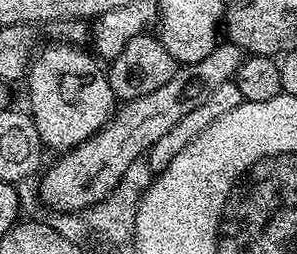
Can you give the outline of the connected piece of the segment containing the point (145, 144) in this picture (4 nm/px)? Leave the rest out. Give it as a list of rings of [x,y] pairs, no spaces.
[[[218,43],[206,59],[199,63],[190,63],[189,65],[180,65],[173,77],[165,83],[164,86],[158,87],[158,91],[150,91],[150,95],[142,95],[133,101],[123,102],[112,114],[112,118],[104,124],[99,133],[95,133],[91,139],[82,142],[77,149],[70,149],[59,154],[60,157],[48,170],[43,170],[39,178],[40,195],[39,200],[45,205],[49,205],[49,210],[57,213],[78,212],[90,205],[98,204],[100,200],[106,199],[115,188],[118,187],[122,175],[126,174],[126,169],[135,161],[141,160],[147,154],[149,147],[158,143],[178,119],[183,119],[189,111],[194,111],[194,107],[210,99],[210,95],[219,85],[235,78],[238,67],[243,63],[246,54],[243,49],[231,43]]]

